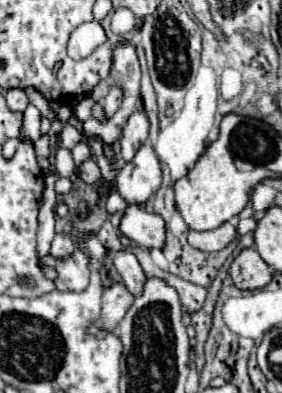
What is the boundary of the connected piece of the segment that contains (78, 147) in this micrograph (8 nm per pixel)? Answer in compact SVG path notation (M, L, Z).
M79 142L79 144L75 144L75 148L71 150L73 152L73 158L75 158L75 166L79 166L85 158L89 158L89 154L91 154L91 150L89 150L89 146L87 146L87 142Z

